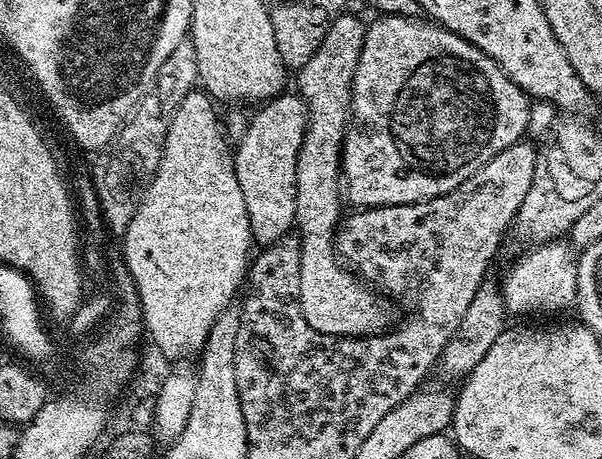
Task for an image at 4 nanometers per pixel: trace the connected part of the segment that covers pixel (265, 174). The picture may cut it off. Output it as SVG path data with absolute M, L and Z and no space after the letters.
M288 95L273 96L267 101L261 107L264 109L249 119L248 129L238 137L237 144L240 145L235 145L234 148L238 186L242 186L242 198L246 198L246 214L250 218L253 241L260 246L275 244L281 237L289 235L296 223L296 163L308 121L308 111L299 95Z

